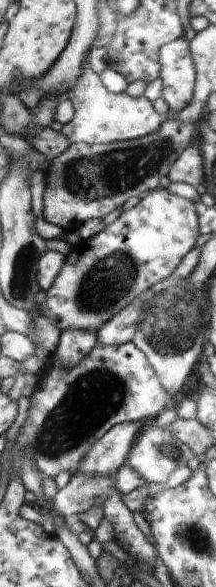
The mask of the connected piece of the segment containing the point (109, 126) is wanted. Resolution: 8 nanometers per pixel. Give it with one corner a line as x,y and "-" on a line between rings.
88,61
84,63
82,75
68,90
65,97
71,100
75,113
72,120
63,125
60,132
70,143
103,145
137,140
157,130
163,122
162,117
153,109
153,103
145,95
132,97
125,91
120,93
108,91
99,80
99,75
91,69

